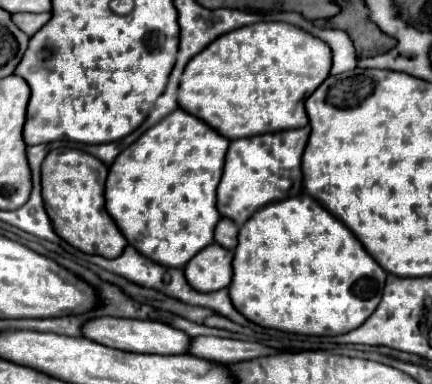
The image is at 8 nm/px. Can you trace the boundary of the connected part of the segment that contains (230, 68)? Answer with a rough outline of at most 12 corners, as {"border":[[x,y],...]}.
{"border":[[286,22],[220,36],[178,104],[228,140],[304,128],[332,52]]}

